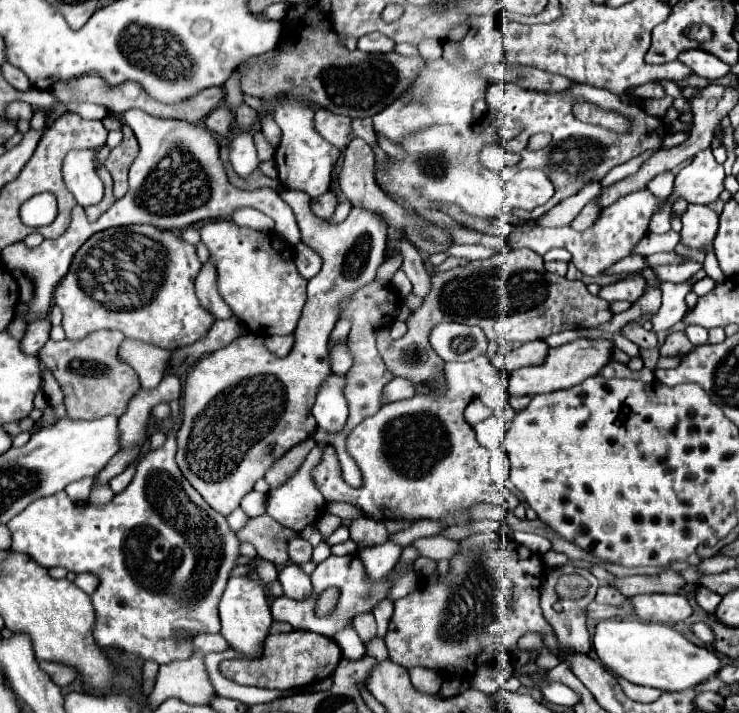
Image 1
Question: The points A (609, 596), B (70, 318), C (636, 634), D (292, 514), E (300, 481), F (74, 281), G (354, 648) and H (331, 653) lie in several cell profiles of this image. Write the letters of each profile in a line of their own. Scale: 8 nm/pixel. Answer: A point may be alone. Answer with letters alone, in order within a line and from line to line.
A
B F
C
D E
G
H

